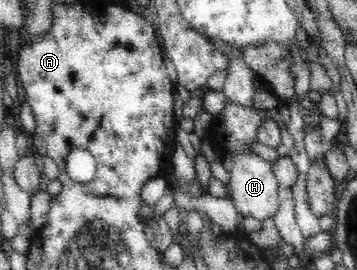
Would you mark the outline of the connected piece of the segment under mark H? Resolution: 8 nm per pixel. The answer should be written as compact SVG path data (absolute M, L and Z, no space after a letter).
M240 152L233 159L231 170L231 199L241 216L252 216L260 221L268 221L278 211L278 191L281 189L273 171L273 163L254 152Z

